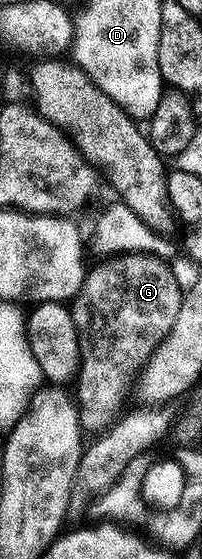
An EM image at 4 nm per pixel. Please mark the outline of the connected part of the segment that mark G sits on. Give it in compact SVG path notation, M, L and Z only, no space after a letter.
M133 251L124 253L122 255L113 255L104 258L95 268L88 270L83 276L83 284L81 289L75 295L73 302L70 304L71 316L75 322L75 327L79 331L79 351L81 354L80 369L77 376L77 384L79 383L79 395L77 394L77 403L81 408L79 412L79 425L83 428L84 432L91 433L91 431L100 432L106 428L115 418L115 410L118 409L122 403L123 398L127 395L127 390L132 390L133 384L138 380L139 373L149 360L151 354L159 348L159 343L171 331L173 321L177 321L177 313L181 313L181 301L183 300L185 291L181 286L179 288L179 279L171 272L172 264L168 260L161 259L156 255L148 254L146 251Z

